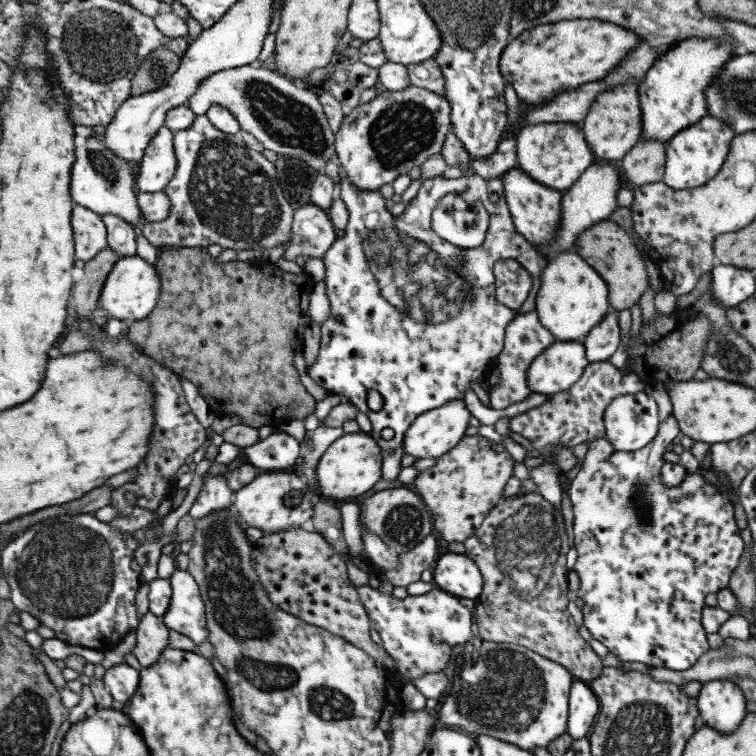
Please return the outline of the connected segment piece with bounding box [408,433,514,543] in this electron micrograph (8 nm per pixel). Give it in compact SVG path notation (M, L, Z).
M463 435L459 442L452 446L445 454L438 457L435 465L421 470L408 485L427 505L432 514L433 528L447 543L463 543L467 538L479 530L485 515L502 499L503 485L512 475L514 460L501 443L495 443L483 436Z

